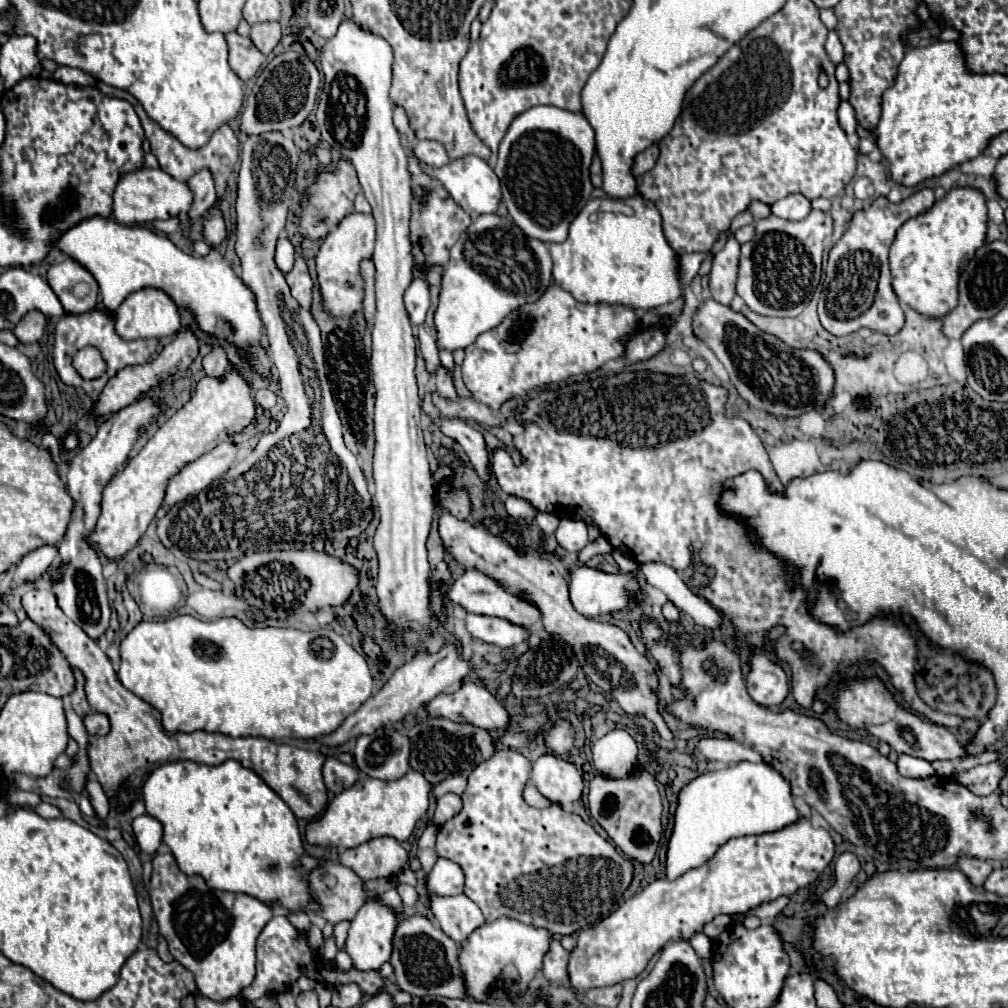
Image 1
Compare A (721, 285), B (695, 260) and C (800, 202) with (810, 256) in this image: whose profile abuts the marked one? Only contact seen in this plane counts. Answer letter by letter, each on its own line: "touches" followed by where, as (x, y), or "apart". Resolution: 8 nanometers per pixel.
A: touches (737, 269)
B: apart
C: touches (791, 219)

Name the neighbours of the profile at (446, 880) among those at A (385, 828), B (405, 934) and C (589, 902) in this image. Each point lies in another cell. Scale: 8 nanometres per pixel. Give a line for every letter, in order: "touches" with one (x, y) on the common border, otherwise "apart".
A: apart
B: apart
C: touches (460, 867)

